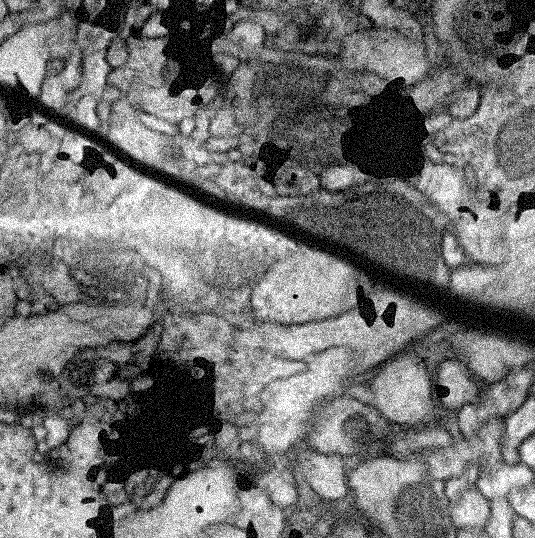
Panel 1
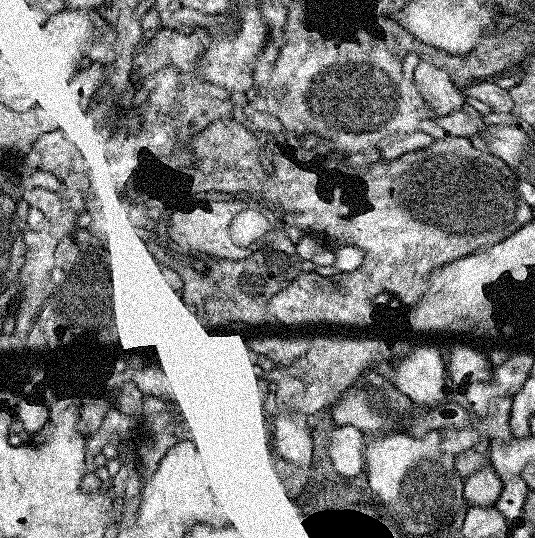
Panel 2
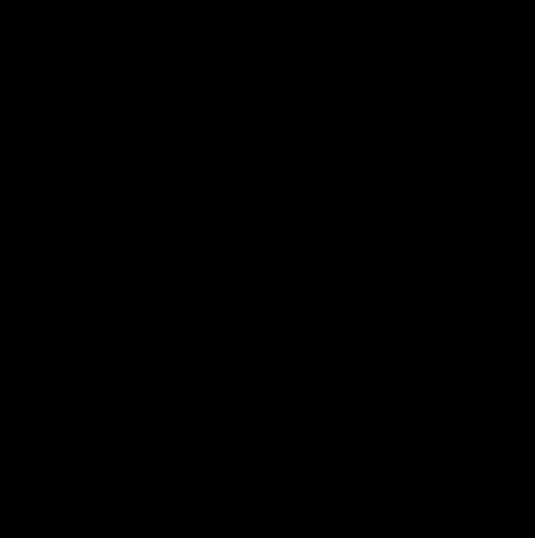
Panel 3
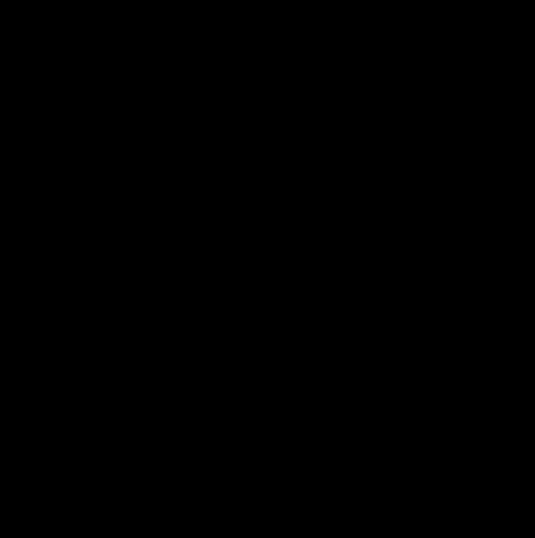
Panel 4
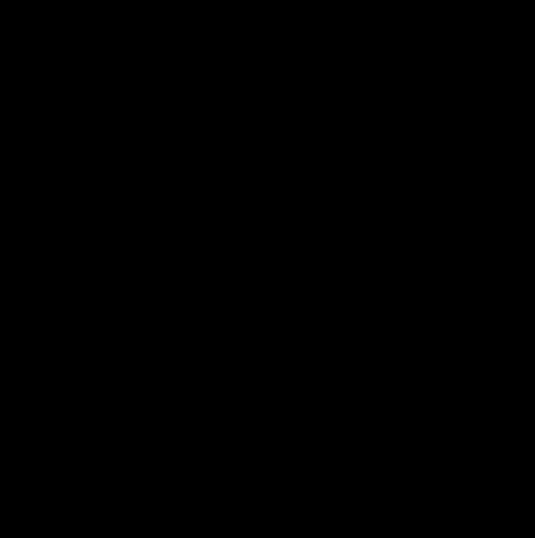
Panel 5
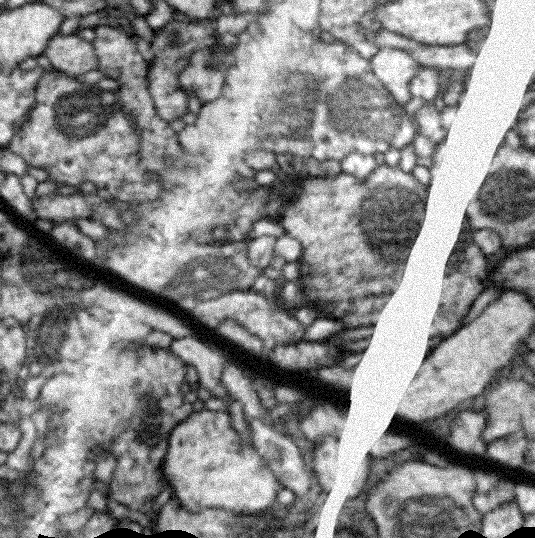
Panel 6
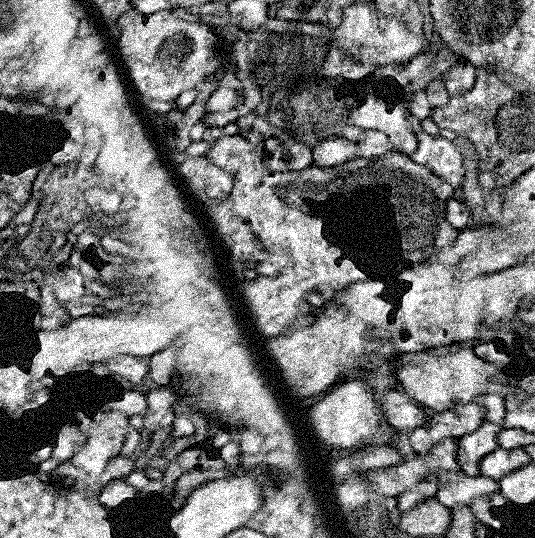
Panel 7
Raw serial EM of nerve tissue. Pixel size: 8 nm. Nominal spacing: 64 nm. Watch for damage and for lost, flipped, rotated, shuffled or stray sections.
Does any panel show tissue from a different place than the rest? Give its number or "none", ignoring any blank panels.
none

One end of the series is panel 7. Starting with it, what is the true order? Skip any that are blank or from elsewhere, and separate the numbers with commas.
7, 1, 2, 6

